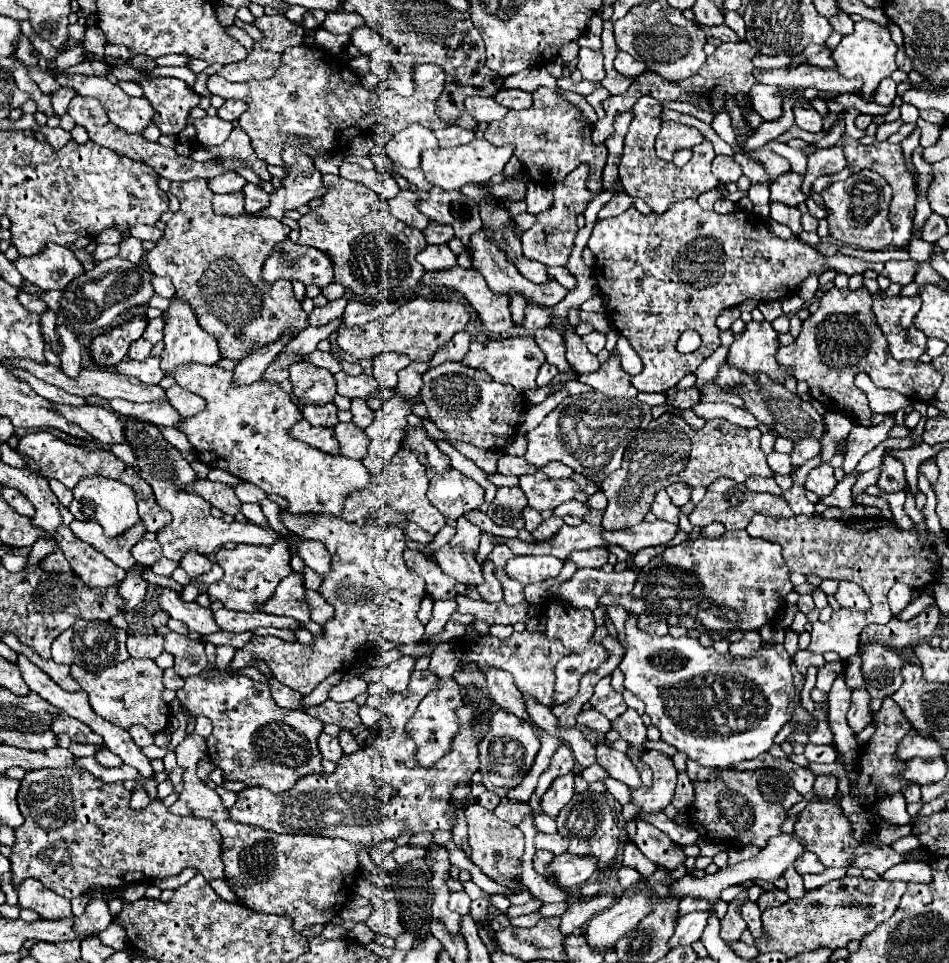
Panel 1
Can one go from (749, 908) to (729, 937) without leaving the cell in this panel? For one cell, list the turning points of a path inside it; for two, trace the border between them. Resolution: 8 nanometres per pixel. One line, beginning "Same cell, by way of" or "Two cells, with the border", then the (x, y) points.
Two cells, with the border (735, 906), (737, 907), (738, 911), (740, 911), (740, 915), (743, 917), (744, 923), (746, 923), (748, 929)

